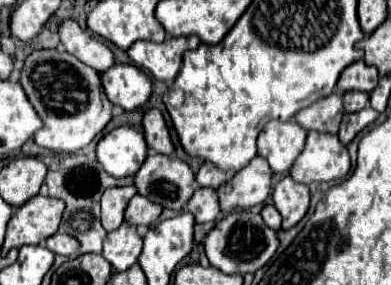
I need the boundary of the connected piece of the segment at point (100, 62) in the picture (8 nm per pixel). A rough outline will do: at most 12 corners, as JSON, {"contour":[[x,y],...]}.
{"contour":[[64,20],[58,34],[80,62],[104,72],[114,64],[110,48],[86,34],[76,20]]}

